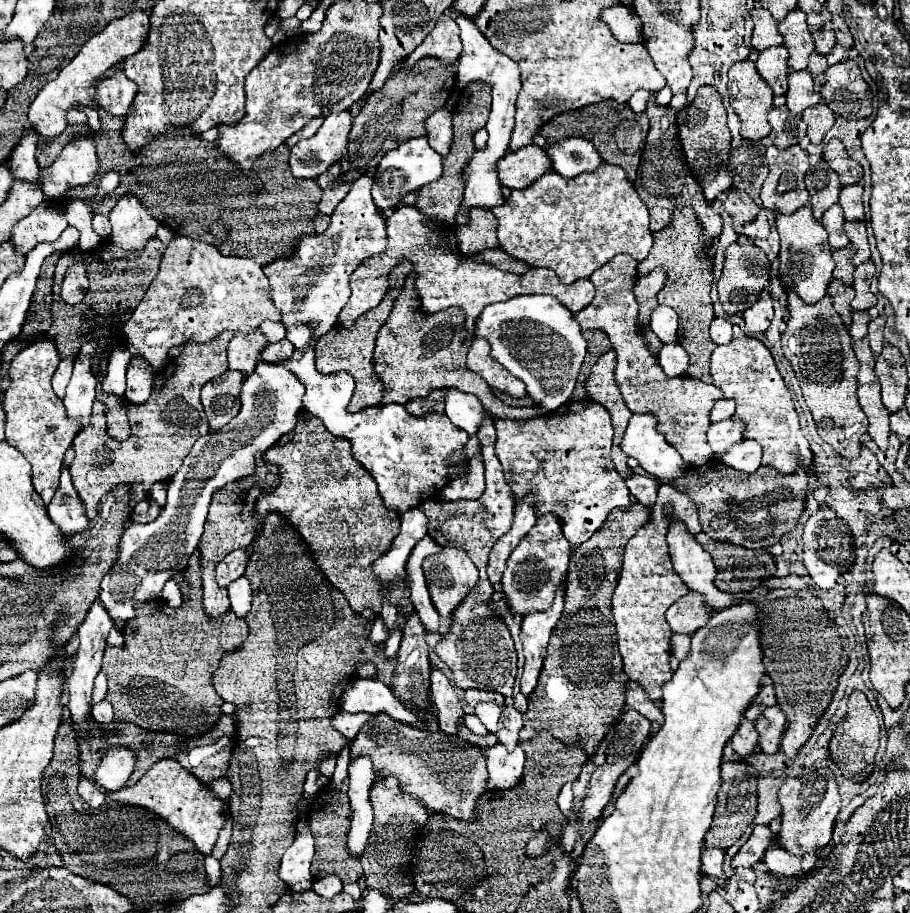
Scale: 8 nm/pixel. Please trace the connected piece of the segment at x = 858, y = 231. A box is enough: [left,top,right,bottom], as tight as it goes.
[842,218,870,268]

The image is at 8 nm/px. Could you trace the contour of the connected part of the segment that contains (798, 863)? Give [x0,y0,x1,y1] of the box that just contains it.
[764,842,804,878]

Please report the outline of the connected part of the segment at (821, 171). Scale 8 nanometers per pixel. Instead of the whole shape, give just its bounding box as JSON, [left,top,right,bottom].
[804,162,842,220]

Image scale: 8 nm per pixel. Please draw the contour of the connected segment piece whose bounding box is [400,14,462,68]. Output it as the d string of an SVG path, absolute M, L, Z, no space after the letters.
M442 16L434 30L424 38L424 42L404 60L400 68L410 68L414 66L420 58L432 56L438 58L442 64L454 64L460 58L462 46L460 46L460 30L456 26L456 20L450 16Z

